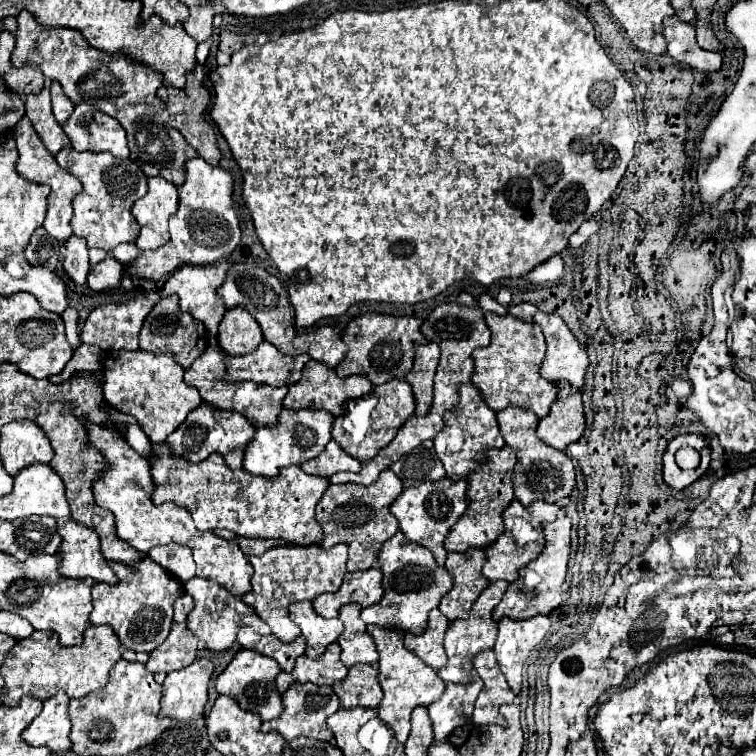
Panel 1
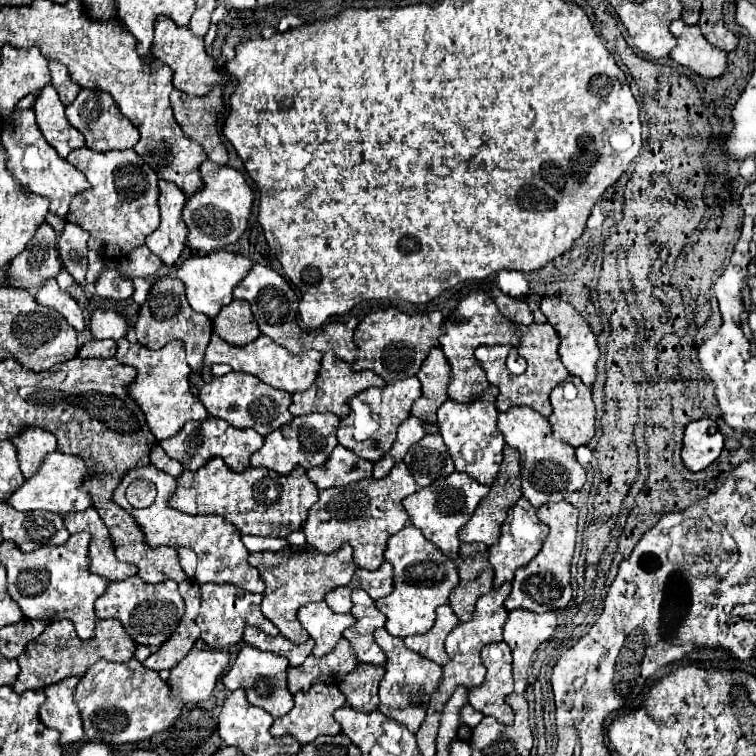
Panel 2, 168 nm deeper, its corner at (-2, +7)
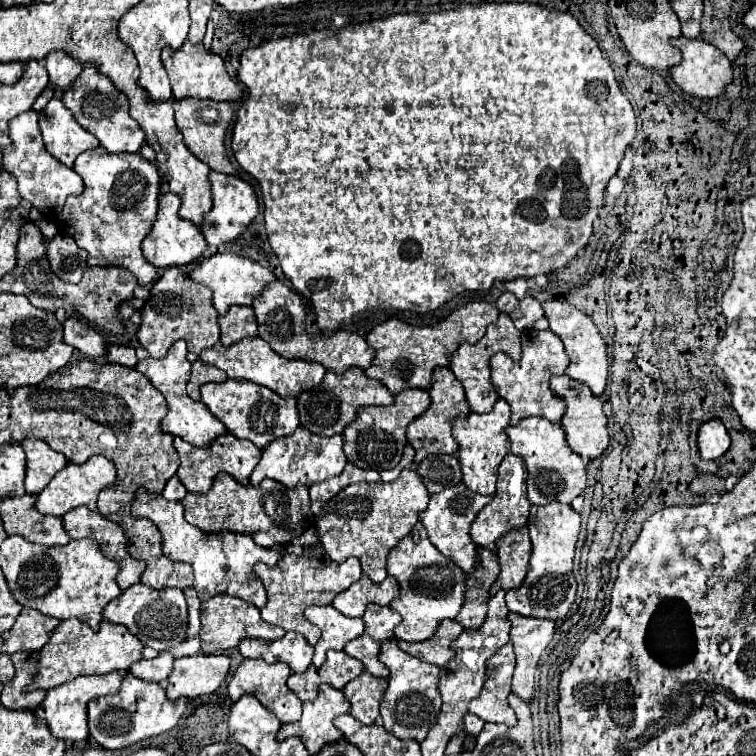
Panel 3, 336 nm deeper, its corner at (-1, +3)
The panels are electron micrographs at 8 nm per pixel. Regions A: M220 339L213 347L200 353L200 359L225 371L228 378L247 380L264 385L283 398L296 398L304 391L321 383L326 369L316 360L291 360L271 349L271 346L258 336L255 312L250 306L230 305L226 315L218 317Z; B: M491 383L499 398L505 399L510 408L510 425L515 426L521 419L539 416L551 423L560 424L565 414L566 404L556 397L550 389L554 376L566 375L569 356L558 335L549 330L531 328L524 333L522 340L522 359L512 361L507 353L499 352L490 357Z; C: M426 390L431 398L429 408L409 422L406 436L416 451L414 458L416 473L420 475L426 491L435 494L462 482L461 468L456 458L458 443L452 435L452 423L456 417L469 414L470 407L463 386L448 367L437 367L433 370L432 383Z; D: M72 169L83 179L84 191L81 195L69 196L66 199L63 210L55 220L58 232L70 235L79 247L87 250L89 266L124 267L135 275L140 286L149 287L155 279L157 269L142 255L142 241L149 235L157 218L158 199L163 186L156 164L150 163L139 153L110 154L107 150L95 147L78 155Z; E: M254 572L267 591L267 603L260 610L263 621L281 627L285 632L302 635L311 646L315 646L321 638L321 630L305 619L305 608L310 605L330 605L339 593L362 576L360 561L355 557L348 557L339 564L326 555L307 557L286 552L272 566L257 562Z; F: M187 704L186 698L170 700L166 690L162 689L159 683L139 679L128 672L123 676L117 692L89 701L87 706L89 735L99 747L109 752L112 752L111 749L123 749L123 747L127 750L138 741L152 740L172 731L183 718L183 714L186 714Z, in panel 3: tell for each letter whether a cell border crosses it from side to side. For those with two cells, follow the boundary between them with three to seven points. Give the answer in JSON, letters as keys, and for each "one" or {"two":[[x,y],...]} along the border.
{"A":{"two":[[257,336],[246,337],[228,345],[219,342]]},"B":"one","C":{"two":[[455,454],[431,453],[415,465]]},"D":"one","E":"one","F":"one"}

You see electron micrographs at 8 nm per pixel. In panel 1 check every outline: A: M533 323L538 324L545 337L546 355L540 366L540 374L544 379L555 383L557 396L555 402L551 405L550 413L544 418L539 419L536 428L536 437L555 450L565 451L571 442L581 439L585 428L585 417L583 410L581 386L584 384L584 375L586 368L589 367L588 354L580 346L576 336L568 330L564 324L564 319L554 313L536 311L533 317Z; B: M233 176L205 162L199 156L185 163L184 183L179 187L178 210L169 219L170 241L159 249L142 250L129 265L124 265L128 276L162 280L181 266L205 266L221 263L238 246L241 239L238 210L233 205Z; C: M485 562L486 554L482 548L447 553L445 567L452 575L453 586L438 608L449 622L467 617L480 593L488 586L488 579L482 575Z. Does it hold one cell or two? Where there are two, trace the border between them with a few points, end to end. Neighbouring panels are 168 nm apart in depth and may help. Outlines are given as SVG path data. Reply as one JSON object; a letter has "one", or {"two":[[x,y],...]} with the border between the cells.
{"A":{"two":[[555,383],[560,381],[569,382],[579,389]]},"B":"one","C":"one"}

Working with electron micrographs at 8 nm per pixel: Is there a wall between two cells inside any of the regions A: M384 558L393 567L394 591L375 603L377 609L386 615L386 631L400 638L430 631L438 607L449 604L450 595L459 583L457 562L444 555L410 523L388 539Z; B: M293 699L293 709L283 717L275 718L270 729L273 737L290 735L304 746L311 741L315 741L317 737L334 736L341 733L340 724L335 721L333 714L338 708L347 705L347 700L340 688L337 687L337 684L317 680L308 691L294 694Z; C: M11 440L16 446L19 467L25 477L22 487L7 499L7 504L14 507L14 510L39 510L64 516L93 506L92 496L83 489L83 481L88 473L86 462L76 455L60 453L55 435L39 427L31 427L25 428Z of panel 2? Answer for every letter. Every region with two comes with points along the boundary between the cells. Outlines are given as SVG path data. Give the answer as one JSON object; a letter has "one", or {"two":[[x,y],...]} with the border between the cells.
{"A":"one","B":"one","C":{"two":[[57,450],[53,450],[41,462],[37,470],[25,480]]}}

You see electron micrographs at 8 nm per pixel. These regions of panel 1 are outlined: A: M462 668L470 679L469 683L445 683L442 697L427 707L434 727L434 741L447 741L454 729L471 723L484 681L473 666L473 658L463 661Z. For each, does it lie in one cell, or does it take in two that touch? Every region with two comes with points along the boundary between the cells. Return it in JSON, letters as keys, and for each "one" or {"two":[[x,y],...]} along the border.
{"A":"one"}

